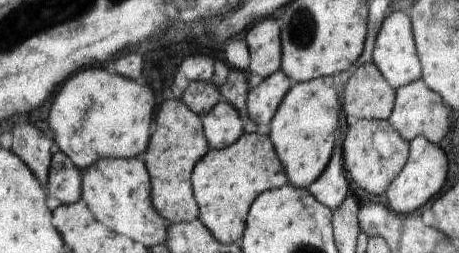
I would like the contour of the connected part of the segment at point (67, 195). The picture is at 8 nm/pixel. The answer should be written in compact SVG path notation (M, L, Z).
M56 149L56 153L52 153L50 181L46 185L47 194L62 204L76 203L81 199L81 173L64 153Z

